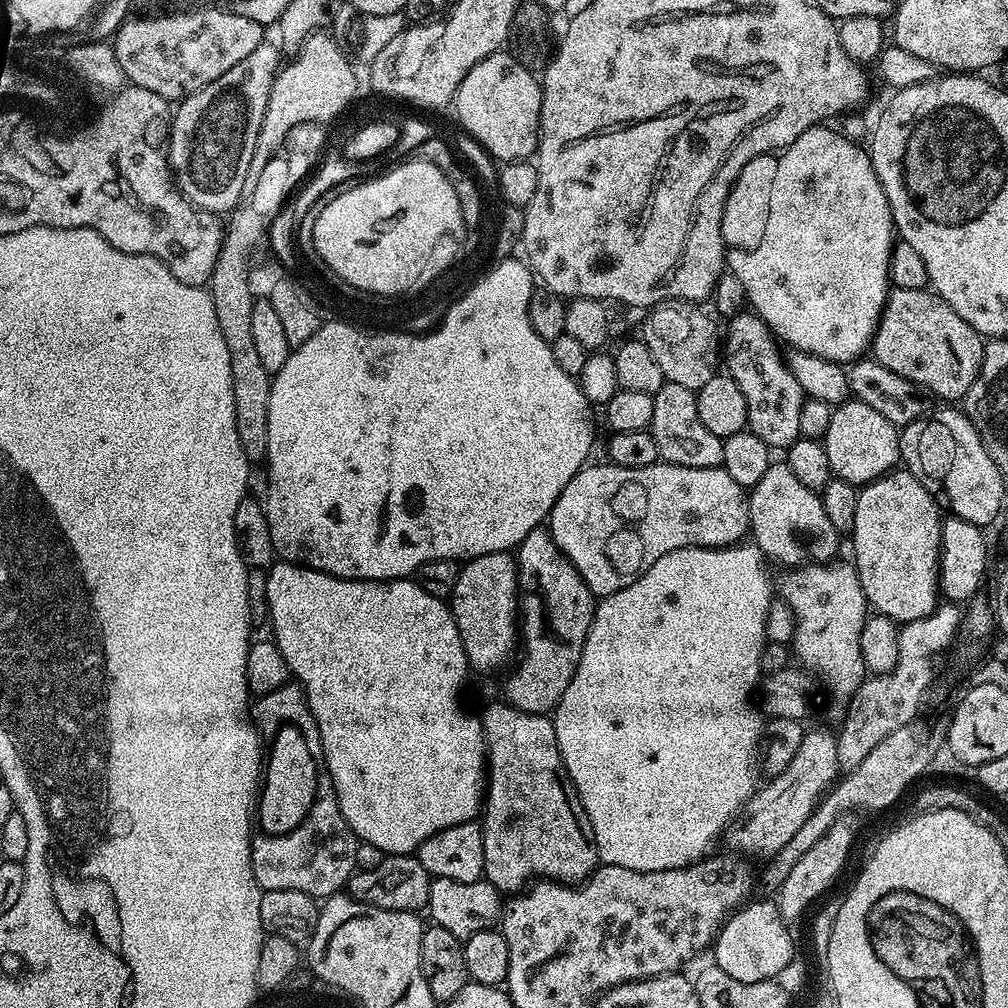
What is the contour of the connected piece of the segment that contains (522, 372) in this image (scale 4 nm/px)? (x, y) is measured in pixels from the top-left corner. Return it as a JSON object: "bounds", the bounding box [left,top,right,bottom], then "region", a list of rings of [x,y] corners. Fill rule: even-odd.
{"bounds":[263,258,596,580],"region":[[[504,258],[499,261],[497,268],[487,269],[488,280],[475,291],[472,298],[464,300],[461,304],[456,304],[456,309],[452,311],[452,316],[448,316],[448,324],[444,324],[444,332],[432,336],[432,340],[408,340],[408,336],[364,336],[360,332],[352,332],[352,328],[340,328],[333,326],[328,328],[321,323],[320,329],[302,346],[291,349],[289,357],[286,358],[285,365],[282,366],[272,376],[272,389],[270,390],[270,410],[268,411],[268,500],[263,501],[264,513],[270,526],[270,538],[272,539],[273,553],[281,561],[290,564],[302,564],[306,568],[316,568],[319,572],[328,572],[332,576],[340,576],[343,580],[399,580],[411,577],[419,573],[420,567],[431,560],[454,560],[457,562],[467,562],[478,558],[482,554],[494,554],[495,552],[508,552],[515,549],[530,534],[530,530],[541,527],[547,521],[548,515],[552,513],[554,502],[558,502],[558,494],[566,490],[570,478],[578,474],[580,469],[589,463],[588,455],[592,452],[592,443],[596,440],[596,420],[592,417],[594,405],[586,398],[586,394],[580,389],[577,377],[565,374],[558,362],[554,362],[552,345],[544,340],[534,330],[532,318],[528,313],[528,307],[532,304],[534,289],[534,273],[523,259]]]}

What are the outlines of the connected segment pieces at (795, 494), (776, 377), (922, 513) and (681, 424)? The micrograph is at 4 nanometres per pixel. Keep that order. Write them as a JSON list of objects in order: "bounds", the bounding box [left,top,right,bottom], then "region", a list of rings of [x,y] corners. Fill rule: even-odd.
[{"bounds":[748,462,842,570],"region":[[[774,462],[766,470],[766,474],[762,474],[762,478],[757,484],[748,492],[748,527],[750,529],[751,539],[754,541],[757,548],[769,561],[772,560],[776,564],[785,564],[785,569],[791,570],[794,568],[801,568],[803,564],[827,564],[837,559],[836,551],[840,548],[840,540],[842,540],[841,533],[834,530],[834,526],[830,523],[830,517],[827,516],[826,510],[822,510],[822,502],[819,495],[810,491],[806,486],[802,486],[802,482],[798,482],[798,478],[794,478],[794,470],[790,470],[787,463]]]},{"bounds":[722,310,806,450],"region":[[[744,310],[727,324],[728,333],[725,331],[722,336],[722,360],[725,365],[728,363],[727,375],[738,382],[738,390],[746,398],[747,431],[758,434],[773,450],[787,450],[795,440],[801,439],[800,423],[806,399],[802,386],[790,374],[787,359],[782,352],[780,356],[781,345],[759,316]]]},{"bounds":[850,470,942,622],"region":[[[893,470],[887,476],[863,485],[858,491],[858,511],[854,513],[854,526],[850,533],[852,552],[856,555],[854,567],[869,605],[895,622],[924,618],[938,606],[942,515],[928,491],[929,485],[907,470]]]},{"bounds":[650,382,723,468],"region":[[[665,382],[659,388],[654,396],[654,418],[650,431],[654,442],[658,442],[661,461],[691,468],[719,468],[722,465],[723,439],[706,430],[702,418],[698,418],[696,392],[686,386]]]}]

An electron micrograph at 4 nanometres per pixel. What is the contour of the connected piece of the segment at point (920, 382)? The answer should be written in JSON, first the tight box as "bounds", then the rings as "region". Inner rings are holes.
{"bounds":[870,288,984,402],"region":[[[892,288],[884,303],[876,335],[872,337],[870,352],[886,370],[894,370],[894,374],[906,378],[917,389],[933,392],[944,402],[960,402],[978,378],[984,346],[980,333],[958,318],[952,307],[935,292],[923,288]]]}

